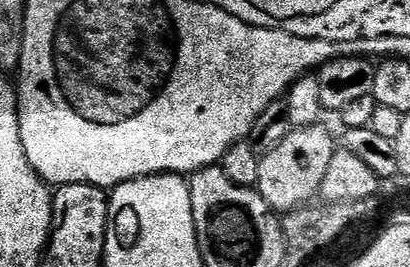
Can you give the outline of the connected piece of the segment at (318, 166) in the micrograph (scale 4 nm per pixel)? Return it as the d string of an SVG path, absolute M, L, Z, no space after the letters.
M317 123L299 131L285 132L284 138L261 156L255 188L277 214L287 215L307 206L311 197L319 194L322 179L326 179L326 167L330 167L330 159L338 148L337 142L332 142L331 135L322 126Z

